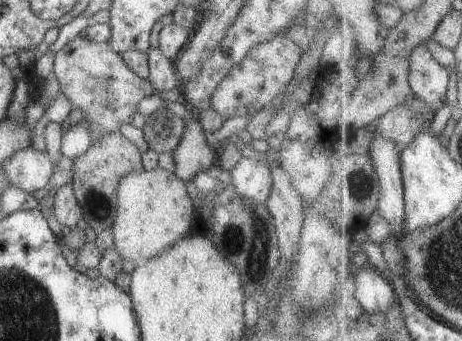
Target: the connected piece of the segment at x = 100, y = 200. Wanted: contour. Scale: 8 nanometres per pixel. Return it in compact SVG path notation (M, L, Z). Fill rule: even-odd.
M114 131L99 136L97 140L92 140L89 148L71 162L73 169L71 184L82 210L82 219L94 232L110 229L115 220L116 190L119 179L127 175L127 172L144 170L139 150L119 131Z

